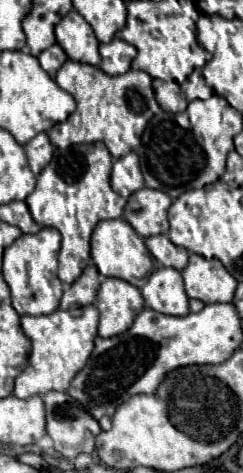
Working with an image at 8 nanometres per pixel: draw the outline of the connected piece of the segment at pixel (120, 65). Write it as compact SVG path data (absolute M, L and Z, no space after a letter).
M114 38L108 44L100 44L100 56L102 56L100 68L110 76L118 76L130 70L132 60L136 58L136 48L120 38Z

